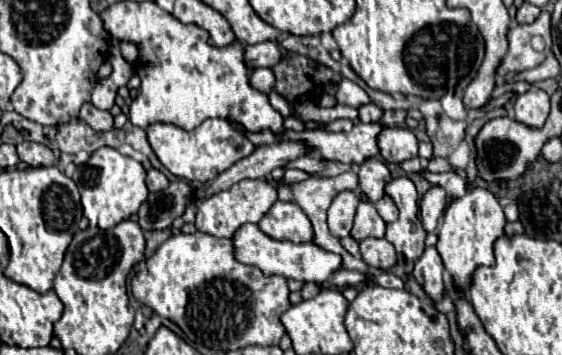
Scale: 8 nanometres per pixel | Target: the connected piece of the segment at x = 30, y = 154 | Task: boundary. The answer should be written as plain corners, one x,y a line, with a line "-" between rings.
38,142
18,144
18,156
22,162
26,162
30,166
52,166
56,160
52,150
44,144
38,144

